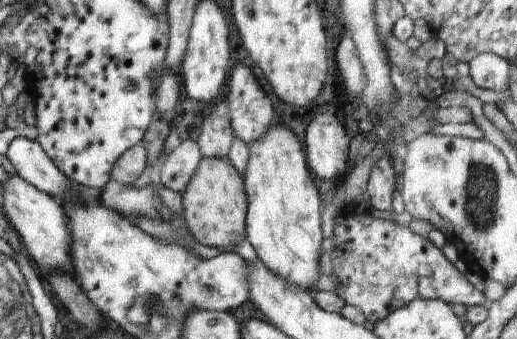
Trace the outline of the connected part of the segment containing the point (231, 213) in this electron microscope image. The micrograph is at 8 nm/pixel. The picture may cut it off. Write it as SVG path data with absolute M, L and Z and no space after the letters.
M203 155L200 165L193 172L189 183L182 193L182 216L187 224L188 230L194 239L203 245L215 247L218 253L233 250L233 246L241 241L245 233L245 216L247 213L246 191L241 174L230 164L229 158L207 157Z

